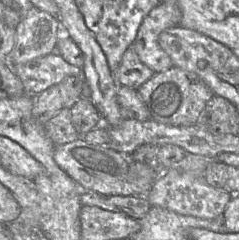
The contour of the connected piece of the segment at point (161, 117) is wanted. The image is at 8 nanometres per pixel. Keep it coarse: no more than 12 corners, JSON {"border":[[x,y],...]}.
{"border":[[175,66],[137,89],[150,119],[196,124],[212,90]]}

